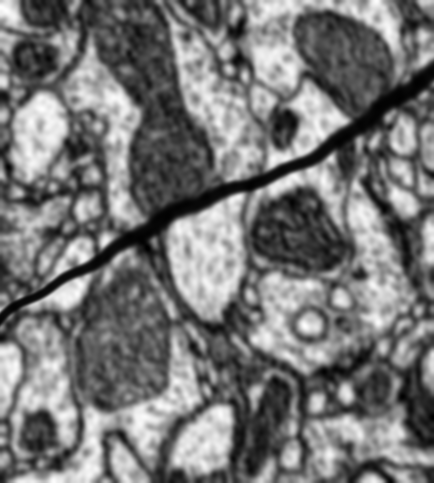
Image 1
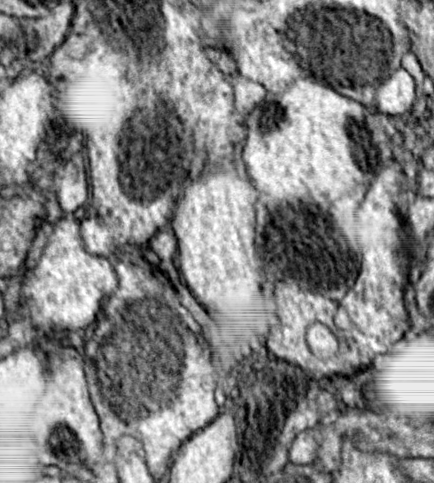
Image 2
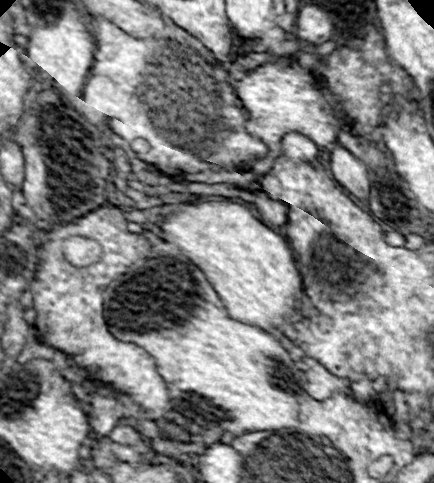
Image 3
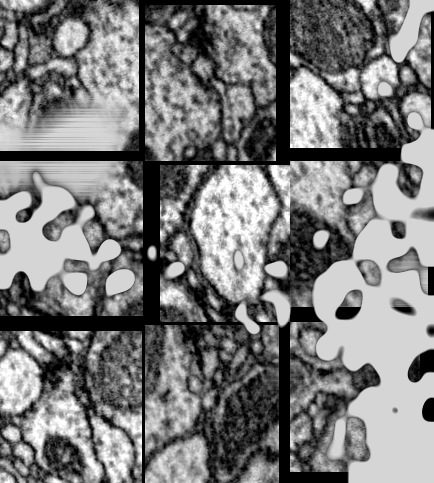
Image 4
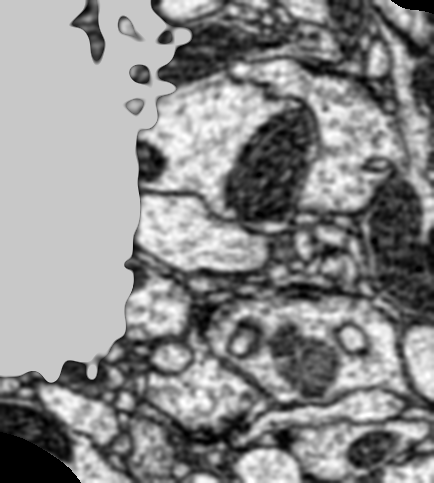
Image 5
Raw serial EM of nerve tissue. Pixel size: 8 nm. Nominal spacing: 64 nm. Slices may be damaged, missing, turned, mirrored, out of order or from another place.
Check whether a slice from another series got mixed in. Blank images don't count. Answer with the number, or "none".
none

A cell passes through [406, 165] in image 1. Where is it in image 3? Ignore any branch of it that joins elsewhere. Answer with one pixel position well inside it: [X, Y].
[123, 435]

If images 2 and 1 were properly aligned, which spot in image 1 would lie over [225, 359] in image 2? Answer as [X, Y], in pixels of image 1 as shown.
[206, 351]

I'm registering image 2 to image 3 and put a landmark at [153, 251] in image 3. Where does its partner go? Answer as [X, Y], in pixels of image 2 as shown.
[275, 286]

